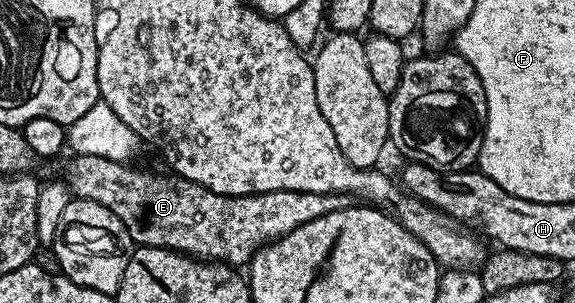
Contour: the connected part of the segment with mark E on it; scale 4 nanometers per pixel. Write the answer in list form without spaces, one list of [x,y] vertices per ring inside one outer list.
[[[85,155],[72,159],[67,177],[70,193],[78,200],[107,206],[123,222],[130,241],[143,248],[169,248],[206,262],[245,266],[262,246],[320,217],[321,194],[314,192],[279,190],[256,196],[224,196],[190,180],[155,178],[132,168],[129,162]]]

